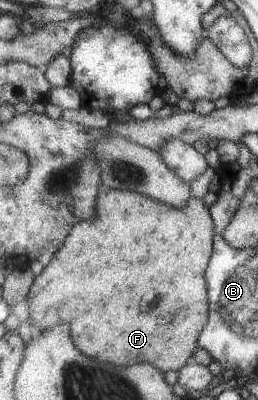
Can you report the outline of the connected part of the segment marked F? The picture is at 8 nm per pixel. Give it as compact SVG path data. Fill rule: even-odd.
M107 188L101 189L97 207L97 219L77 223L63 249L35 277L27 296L32 321L41 331L63 321L71 323L75 345L95 359L125 367L149 361L163 373L180 371L198 351L200 336L210 319L206 272L215 242L210 209L194 196L186 207L172 207L135 191Z

